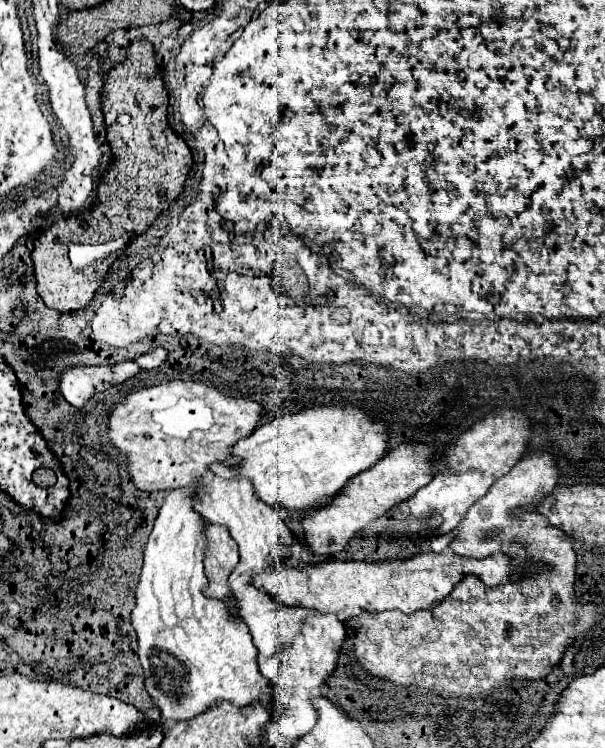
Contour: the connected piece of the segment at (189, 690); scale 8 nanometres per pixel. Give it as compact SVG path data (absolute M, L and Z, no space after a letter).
M181 488L167 494L159 516L155 520L155 528L149 534L145 546L145 562L141 570L139 584L135 588L135 608L131 612L131 622L137 632L139 644L139 660L145 670L145 688L153 702L161 710L161 722L171 726L179 720L189 720L205 708L215 706L215 702L229 700L235 706L247 706L249 702L263 700L269 710L275 710L273 686L259 672L257 666L257 648L253 646L253 638L249 628L241 618L231 616L231 606L227 602L207 598L203 588L207 578L203 574L203 556L205 556L205 524L203 518L191 506L191 494L195 490Z

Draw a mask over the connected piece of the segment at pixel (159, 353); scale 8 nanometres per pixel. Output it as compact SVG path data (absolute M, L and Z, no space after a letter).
M155 348L143 356L149 356L149 368L157 368L159 364L163 364L167 360L167 350L165 348Z

